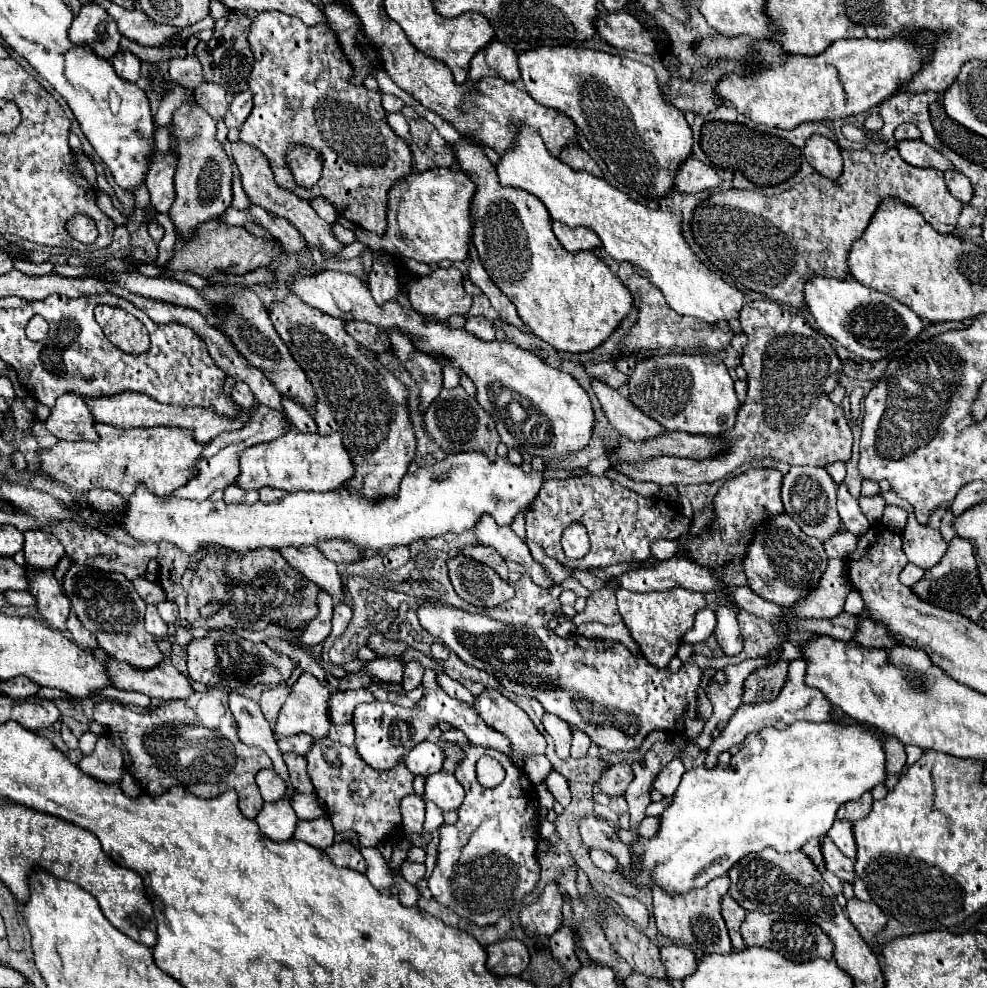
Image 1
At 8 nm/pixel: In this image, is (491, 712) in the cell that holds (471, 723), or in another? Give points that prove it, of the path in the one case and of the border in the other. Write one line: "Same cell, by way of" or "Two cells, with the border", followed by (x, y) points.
Two cells, with the border (473, 706), (490, 728), (497, 730), (500, 734), (510, 739), (513, 746), (511, 757)

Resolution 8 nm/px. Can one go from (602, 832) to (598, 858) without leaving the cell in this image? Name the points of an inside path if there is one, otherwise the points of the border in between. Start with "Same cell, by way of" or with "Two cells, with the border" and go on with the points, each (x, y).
Two cells, with the border (590, 850), (605, 850), (606, 852), (609, 852), (611, 855), (614, 855), (618, 859), (619, 869)

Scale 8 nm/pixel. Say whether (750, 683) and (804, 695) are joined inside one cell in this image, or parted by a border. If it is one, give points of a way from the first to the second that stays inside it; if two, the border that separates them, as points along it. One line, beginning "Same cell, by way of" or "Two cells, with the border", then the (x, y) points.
Two cells, with the border (743, 703), (754, 705), (774, 701), (786, 685), (791, 662)

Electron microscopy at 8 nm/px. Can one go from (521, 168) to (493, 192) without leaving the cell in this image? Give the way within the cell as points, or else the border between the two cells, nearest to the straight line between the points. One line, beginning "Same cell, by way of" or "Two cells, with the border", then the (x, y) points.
Two cells, with the border (494, 166), (499, 183), (502, 186), (509, 189), (525, 190), (527, 193), (539, 198), (539, 201), (542, 201), (543, 205), (548, 209), (553, 221)

